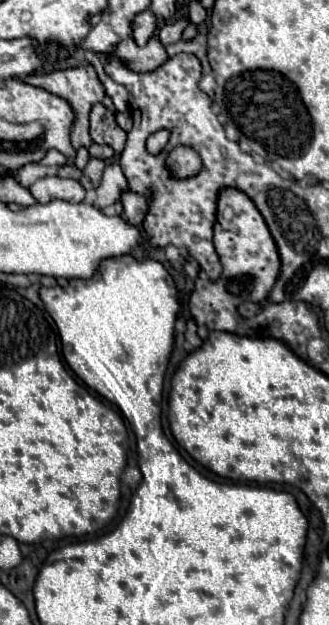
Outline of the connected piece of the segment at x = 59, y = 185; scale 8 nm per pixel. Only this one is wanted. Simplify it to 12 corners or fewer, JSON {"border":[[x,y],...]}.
{"border":[[39,178],[29,192],[45,204],[55,198],[79,204],[85,188],[71,178]]}

